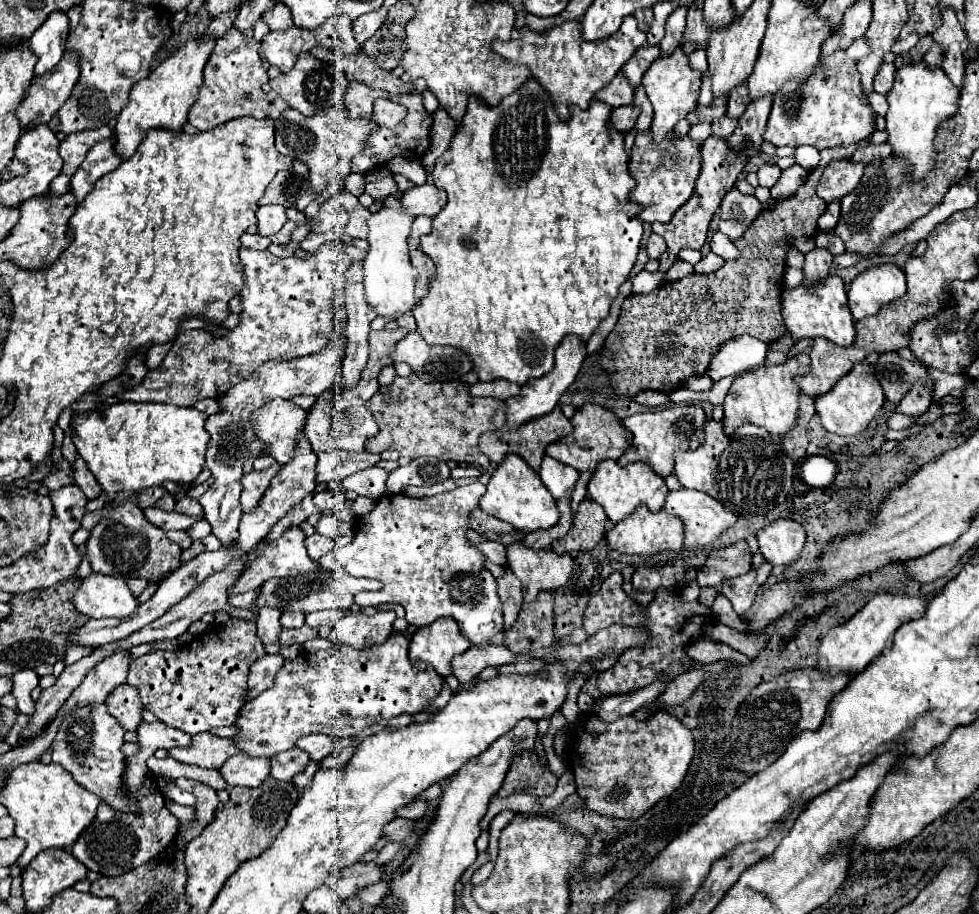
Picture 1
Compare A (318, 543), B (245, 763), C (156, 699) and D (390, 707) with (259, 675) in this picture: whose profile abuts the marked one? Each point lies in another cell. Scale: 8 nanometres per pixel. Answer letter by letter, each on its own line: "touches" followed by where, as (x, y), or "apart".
A: apart
B: apart
C: touches (248, 675)
D: touches (270, 687)

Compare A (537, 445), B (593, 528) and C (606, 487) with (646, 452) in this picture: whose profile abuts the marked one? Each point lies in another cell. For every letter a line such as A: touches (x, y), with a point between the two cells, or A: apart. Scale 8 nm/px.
A: apart
B: apart
C: touches (642, 462)

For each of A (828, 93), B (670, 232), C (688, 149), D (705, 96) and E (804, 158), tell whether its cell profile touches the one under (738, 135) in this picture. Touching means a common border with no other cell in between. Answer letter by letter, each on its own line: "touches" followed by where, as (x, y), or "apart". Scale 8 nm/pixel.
A: touches (767, 119)
B: touches (734, 151)
C: apart
D: apart
E: apart

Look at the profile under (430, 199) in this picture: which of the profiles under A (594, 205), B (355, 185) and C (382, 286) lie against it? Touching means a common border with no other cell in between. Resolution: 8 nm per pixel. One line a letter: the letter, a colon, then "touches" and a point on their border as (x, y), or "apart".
A: touches (446, 197)
B: apart
C: touches (403, 209)

